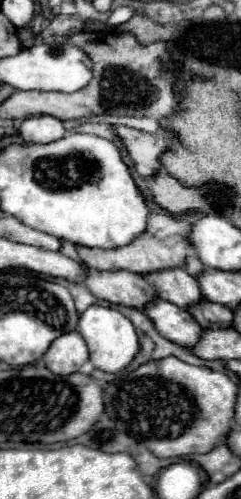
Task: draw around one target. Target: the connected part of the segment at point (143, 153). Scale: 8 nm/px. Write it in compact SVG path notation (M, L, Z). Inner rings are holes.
M112 125L114 133L122 139L136 171L142 177L152 177L158 171L158 153L166 149L166 137L160 133L146 133L124 125Z

